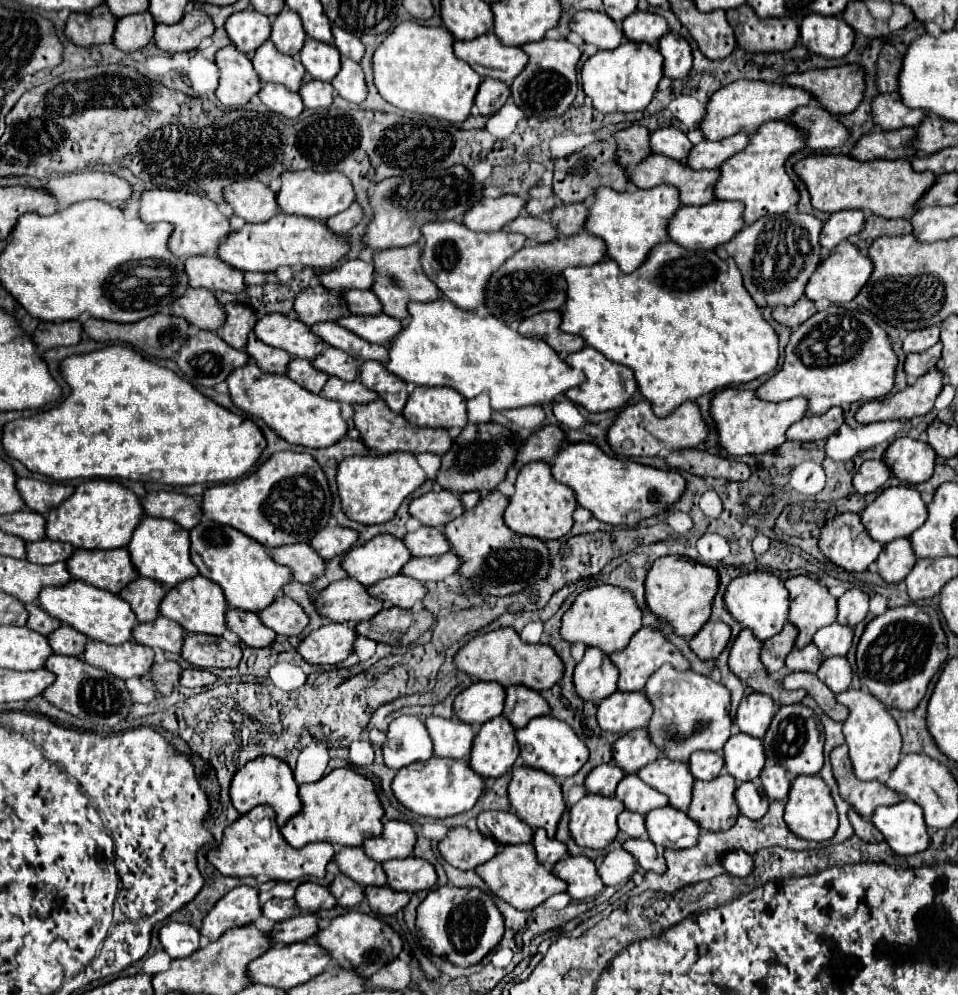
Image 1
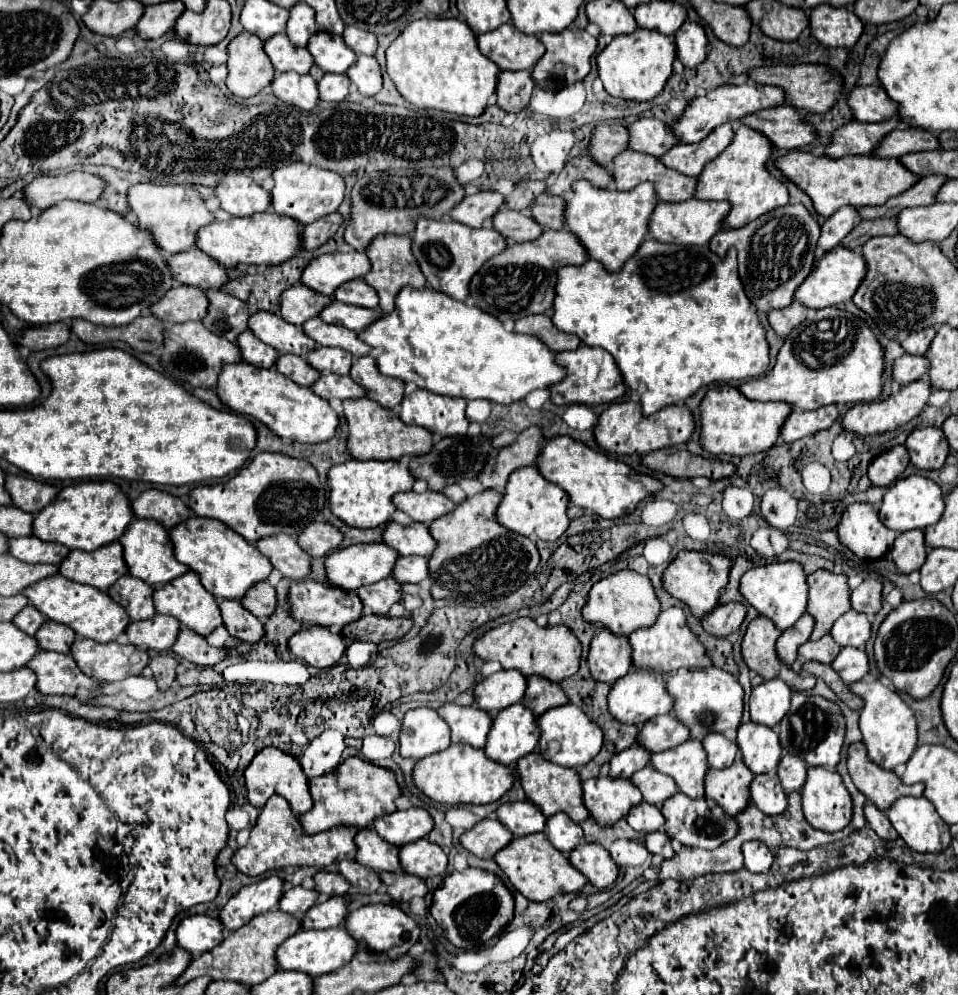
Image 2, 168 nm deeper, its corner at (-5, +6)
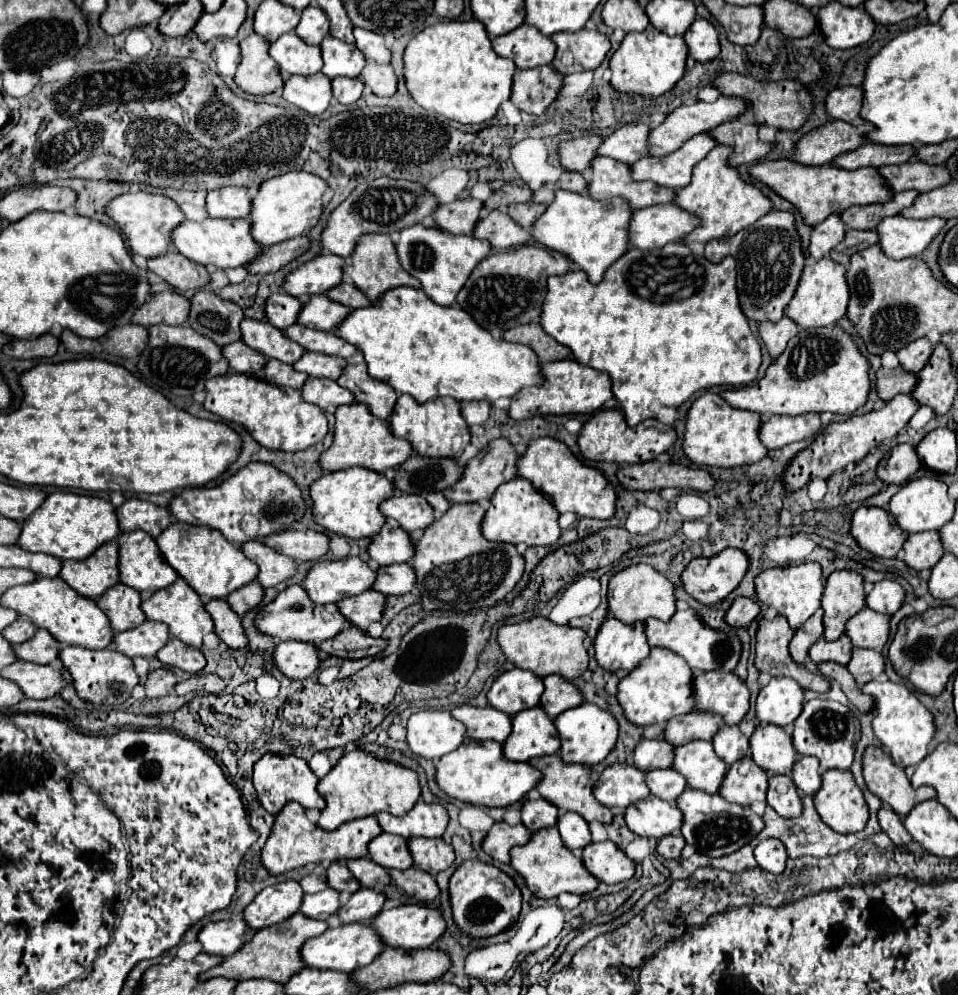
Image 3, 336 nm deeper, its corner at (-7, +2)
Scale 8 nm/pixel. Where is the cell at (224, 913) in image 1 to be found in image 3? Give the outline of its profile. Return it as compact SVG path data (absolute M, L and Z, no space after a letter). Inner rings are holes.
M289 879L271 887L265 887L243 911L243 919L249 923L253 931L271 927L289 919L293 913L299 911L303 891L297 881Z

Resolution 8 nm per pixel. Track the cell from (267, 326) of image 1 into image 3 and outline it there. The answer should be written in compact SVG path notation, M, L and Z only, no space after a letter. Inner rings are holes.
M243 319L241 323L241 341L245 341L249 347L265 355L267 359L279 359L283 363L295 363L305 349L299 347L299 343L287 339L281 329L271 327L267 321L257 319Z

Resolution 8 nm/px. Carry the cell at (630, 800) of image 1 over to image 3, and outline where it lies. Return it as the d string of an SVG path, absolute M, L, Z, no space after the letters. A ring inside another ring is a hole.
M655 769L645 775L645 783L659 799L673 803L687 787L687 781L673 769Z

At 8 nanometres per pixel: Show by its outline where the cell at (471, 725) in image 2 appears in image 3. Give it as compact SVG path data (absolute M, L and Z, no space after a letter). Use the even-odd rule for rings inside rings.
M459 705L455 709L451 709L451 715L461 721L467 729L467 737L473 741L497 741L503 743L507 739L507 735L511 733L511 717L503 711L497 711L493 707L473 707L473 705Z

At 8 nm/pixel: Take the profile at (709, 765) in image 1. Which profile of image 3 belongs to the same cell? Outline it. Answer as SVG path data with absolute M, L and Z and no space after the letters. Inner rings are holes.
M723 725L715 737L711 739L715 753L719 759L725 761L725 765L733 765L735 761L739 761L747 749L749 749L749 741L745 735L741 735L739 727L727 727Z

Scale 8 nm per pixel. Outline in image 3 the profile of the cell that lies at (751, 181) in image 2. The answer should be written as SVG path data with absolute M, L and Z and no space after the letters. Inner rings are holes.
M717 145L705 159L701 159L695 167L693 167L693 179L687 187L677 191L675 203L701 217L701 225L685 237L683 243L691 243L691 241L701 241L707 243L711 239L719 239L719 237L729 237L735 235L737 231L753 225L757 219L761 219L763 215L767 215L769 211L773 211L773 201L763 195L763 191L751 183L745 183L739 177L737 167L731 167L727 163L731 155L731 147L723 147Z

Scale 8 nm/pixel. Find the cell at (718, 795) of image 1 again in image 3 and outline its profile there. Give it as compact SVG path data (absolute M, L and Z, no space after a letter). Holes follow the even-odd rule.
M749 755L729 767L719 787L719 795L737 805L765 801L765 791L767 791L767 773L761 767L757 767Z

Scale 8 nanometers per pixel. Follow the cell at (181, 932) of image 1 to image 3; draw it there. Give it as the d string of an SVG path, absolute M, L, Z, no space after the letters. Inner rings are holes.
M217 921L203 925L197 939L203 945L203 953L227 957L247 941L247 931L249 927L245 921Z

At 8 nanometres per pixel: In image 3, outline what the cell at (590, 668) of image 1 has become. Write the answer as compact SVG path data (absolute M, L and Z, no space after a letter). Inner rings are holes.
M607 617L595 639L595 659L611 673L629 673L649 655L643 623L625 625Z

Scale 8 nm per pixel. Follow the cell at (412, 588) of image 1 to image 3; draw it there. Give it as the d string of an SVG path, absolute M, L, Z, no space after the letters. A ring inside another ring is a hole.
M369 589L359 595L353 595L351 599L343 599L337 607L353 625L367 631L369 623L381 621L385 603L387 603L387 597L383 593Z

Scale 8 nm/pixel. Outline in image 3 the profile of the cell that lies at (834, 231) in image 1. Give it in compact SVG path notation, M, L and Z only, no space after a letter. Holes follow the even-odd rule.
M839 215L827 217L823 223L819 223L811 233L811 245L809 253L815 259L823 259L833 247L837 247L845 239L845 227Z

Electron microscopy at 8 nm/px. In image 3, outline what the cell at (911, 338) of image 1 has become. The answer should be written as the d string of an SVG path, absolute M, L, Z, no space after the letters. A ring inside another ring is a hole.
M921 337L921 339L909 343L907 347L903 347L897 353L897 357L899 357L899 363L903 369L907 369L911 373L919 373L925 367L925 363L929 361L931 353L933 353L933 343L927 337Z

